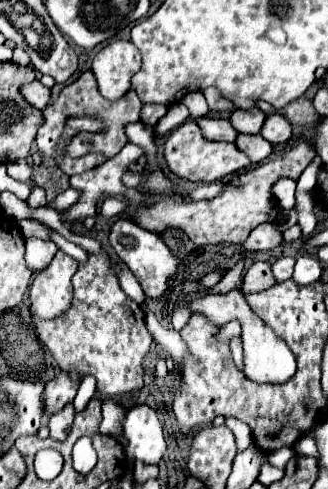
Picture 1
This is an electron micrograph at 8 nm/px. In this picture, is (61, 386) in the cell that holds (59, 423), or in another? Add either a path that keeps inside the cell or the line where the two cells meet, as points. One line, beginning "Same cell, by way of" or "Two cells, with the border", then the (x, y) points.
Two cells, with the border (46, 419), (49, 419), (54, 413), (61, 411), (68, 403), (73, 403)

